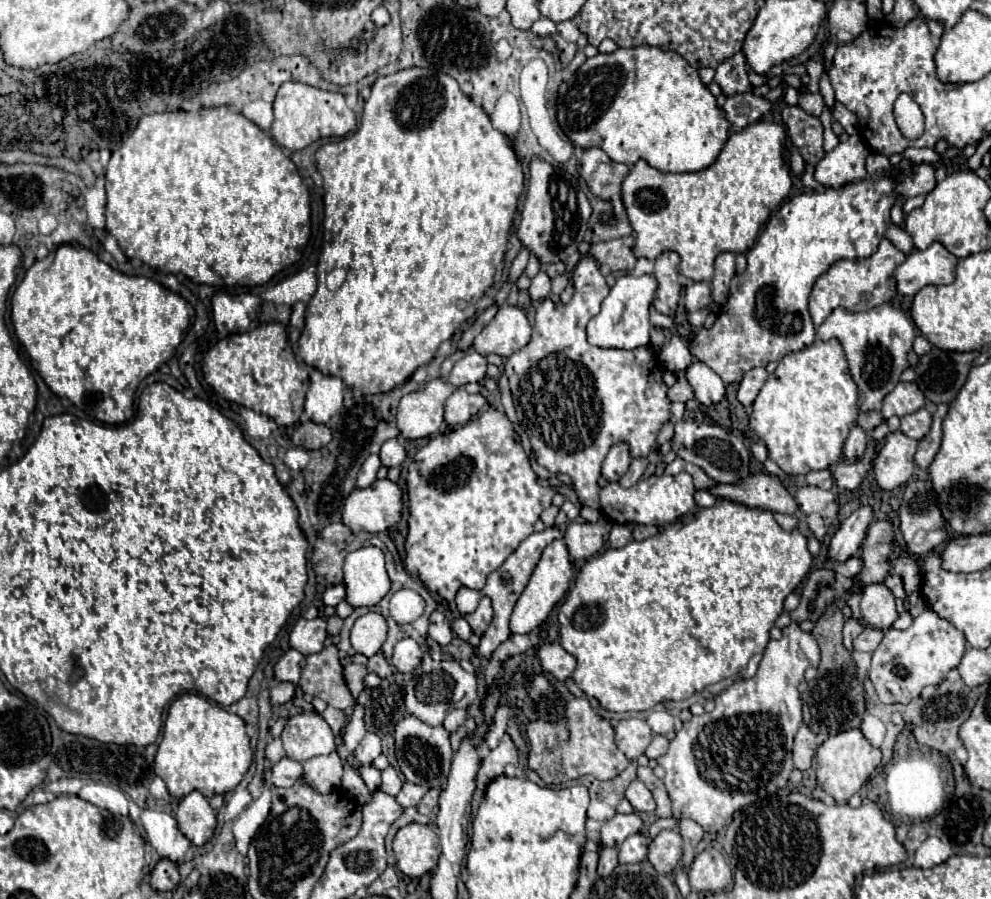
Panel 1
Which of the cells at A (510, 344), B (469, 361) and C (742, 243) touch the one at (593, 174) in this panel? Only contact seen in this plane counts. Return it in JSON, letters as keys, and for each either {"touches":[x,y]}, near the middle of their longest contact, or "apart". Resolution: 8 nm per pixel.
{"A":"apart","B":"apart","C":{"touches":[623,180]}}

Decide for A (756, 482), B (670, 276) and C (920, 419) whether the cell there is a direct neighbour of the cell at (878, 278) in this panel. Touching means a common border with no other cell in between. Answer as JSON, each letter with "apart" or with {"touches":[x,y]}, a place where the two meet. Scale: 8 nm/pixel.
{"A":"apart","B":"apart","C":"apart"}

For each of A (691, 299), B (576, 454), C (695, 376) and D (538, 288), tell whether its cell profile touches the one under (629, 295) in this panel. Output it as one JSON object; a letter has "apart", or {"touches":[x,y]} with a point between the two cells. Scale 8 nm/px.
{"A":"apart","B":{"touches":[606,347]},"C":"apart","D":"apart"}

